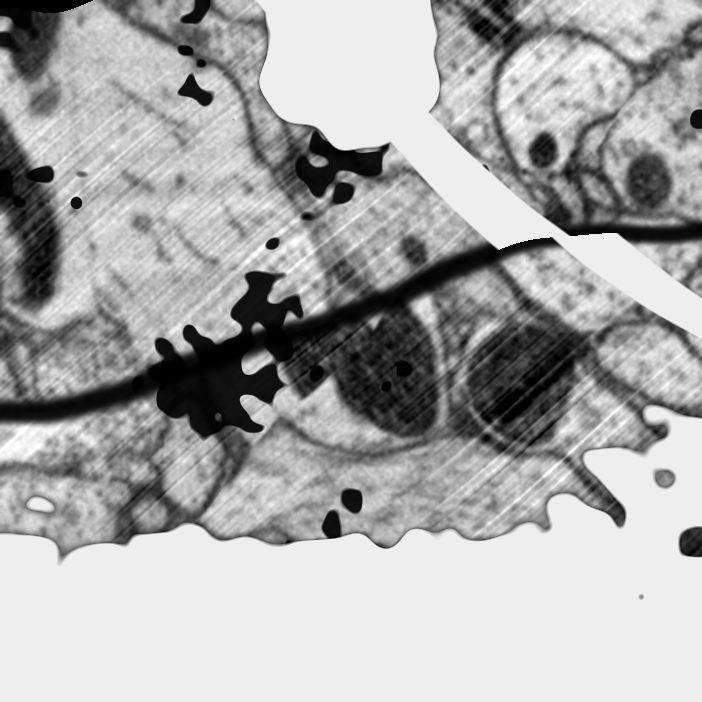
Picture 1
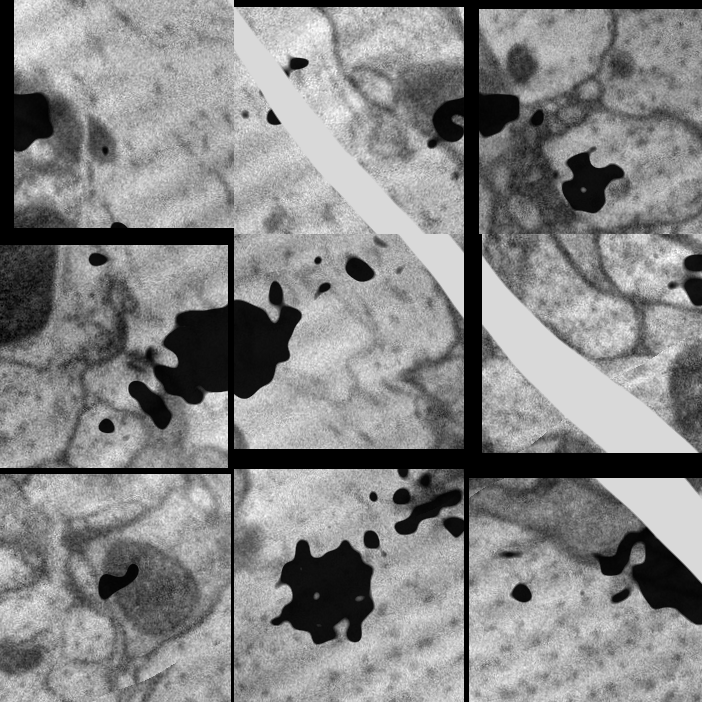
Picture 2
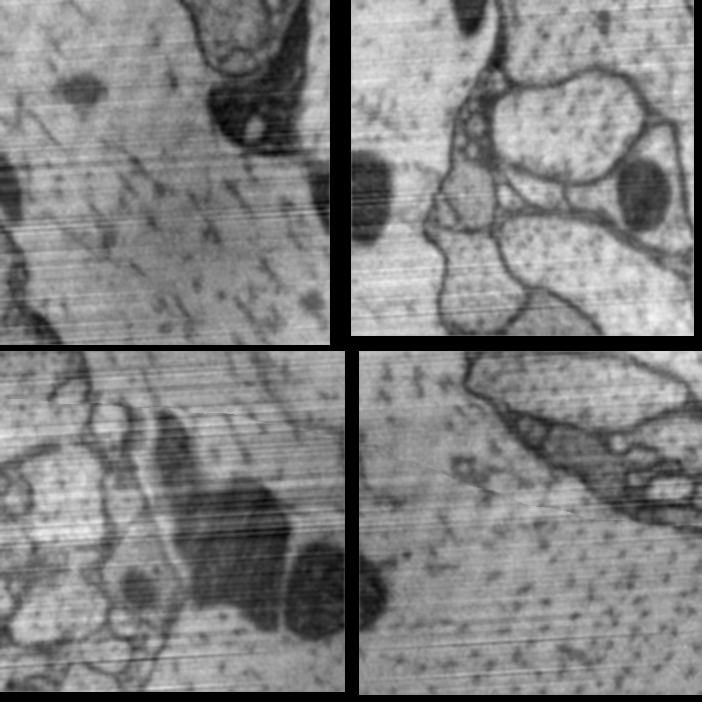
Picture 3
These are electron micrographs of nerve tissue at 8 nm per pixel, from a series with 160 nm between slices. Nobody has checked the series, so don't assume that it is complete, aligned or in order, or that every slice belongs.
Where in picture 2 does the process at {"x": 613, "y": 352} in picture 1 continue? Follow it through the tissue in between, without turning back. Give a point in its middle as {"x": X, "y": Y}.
{"x": 649, "y": 267}

